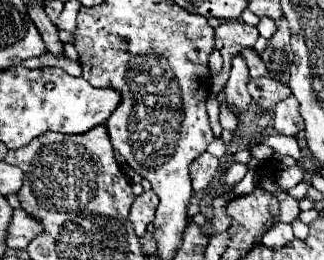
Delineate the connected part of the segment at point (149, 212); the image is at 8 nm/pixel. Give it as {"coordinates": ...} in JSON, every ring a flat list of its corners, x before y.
{"coordinates":[[144,191,140,197,134,199,128,219,132,221,134,233,138,237,144,237,146,227,154,221,156,207,158,207,158,195,154,195,154,191]]}

